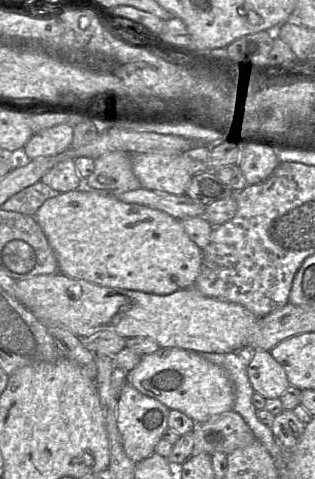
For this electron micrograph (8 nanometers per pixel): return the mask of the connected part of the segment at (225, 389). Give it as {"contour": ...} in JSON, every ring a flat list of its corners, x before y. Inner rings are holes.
{"contour":[[160,348,142,355,139,364,127,372,126,383,160,401,168,409,184,413,196,424,233,410,235,401,234,388,220,367,207,361,200,353,180,348]]}

